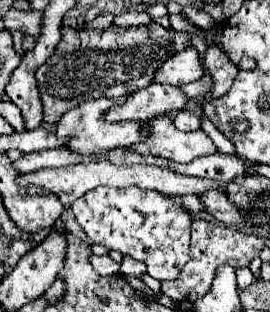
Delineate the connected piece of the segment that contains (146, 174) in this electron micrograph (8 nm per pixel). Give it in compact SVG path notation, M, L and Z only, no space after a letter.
M97 161L97 163L81 163L81 165L69 165L69 167L57 167L57 169L41 169L41 171L33 171L27 175L19 177L19 185L27 187L27 185L37 185L43 187L51 193L55 193L59 197L59 201L69 207L75 199L79 199L81 195L85 195L87 191L99 187L99 185L107 185L107 187L141 187L141 189L149 189L149 191L159 191L163 195L197 195L205 189L211 187L221 187L225 189L225 183L217 183L211 179L199 179L199 177L183 177L179 173L173 173L169 169L159 169L153 165L123 165L117 167L109 161Z

